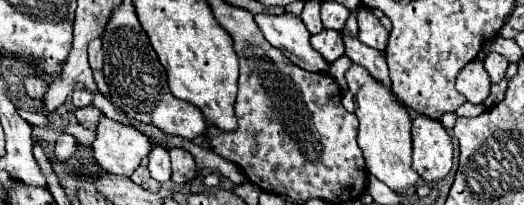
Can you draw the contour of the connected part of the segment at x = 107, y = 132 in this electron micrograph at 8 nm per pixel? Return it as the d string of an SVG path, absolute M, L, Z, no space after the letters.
M106 115L100 117L96 133L92 151L106 173L130 177L142 159L152 151L152 143L144 133L132 125L108 119Z

